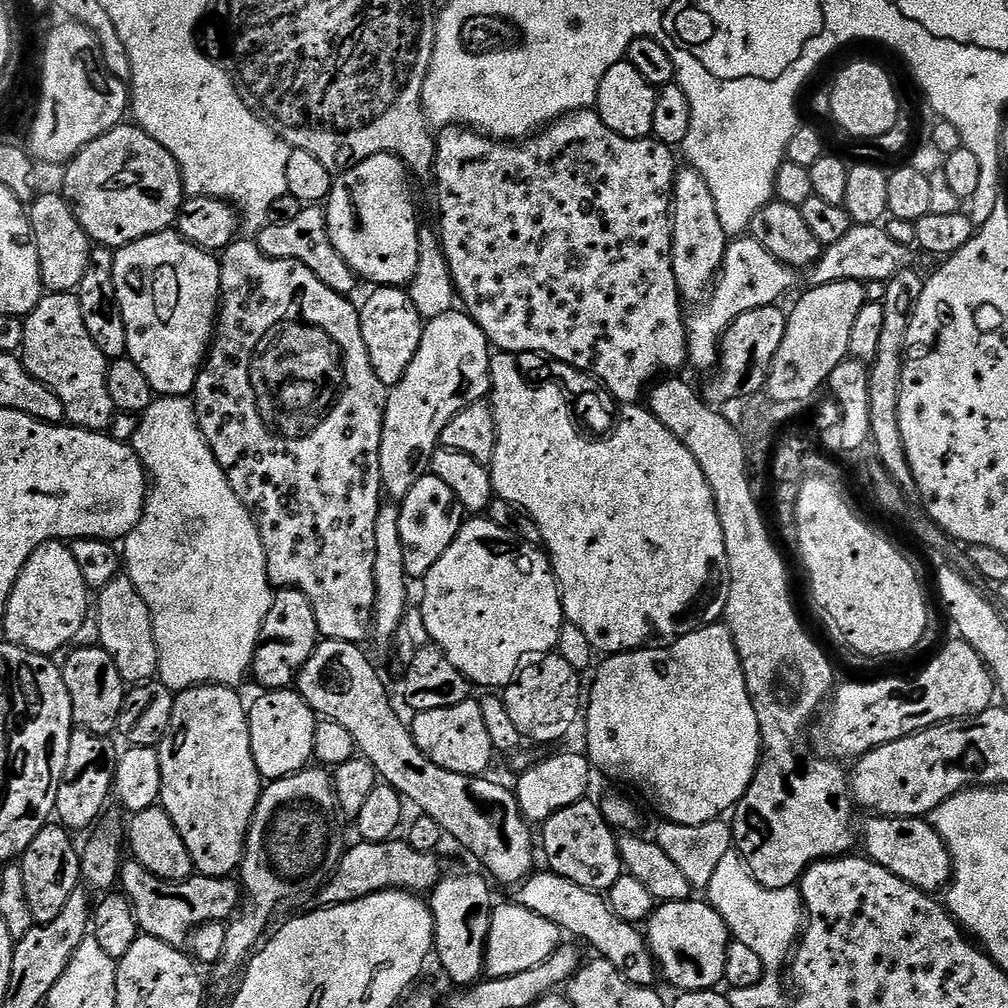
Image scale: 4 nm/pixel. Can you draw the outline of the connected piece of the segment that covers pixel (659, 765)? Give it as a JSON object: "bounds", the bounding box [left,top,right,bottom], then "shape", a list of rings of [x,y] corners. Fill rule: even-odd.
{"bounds":[582,622,762,826],"shape":[[[717,622],[714,624],[707,624],[705,628],[699,628],[693,632],[685,632],[683,634],[677,635],[676,640],[673,642],[669,648],[652,648],[653,646],[645,646],[642,648],[637,648],[635,652],[618,652],[612,655],[609,655],[607,658],[601,659],[604,660],[598,667],[595,669],[596,677],[592,680],[592,689],[587,689],[586,692],[586,715],[582,720],[582,728],[584,724],[584,736],[588,739],[588,748],[586,747],[586,755],[588,757],[589,765],[593,769],[596,768],[600,772],[605,772],[612,780],[625,780],[628,784],[633,784],[638,791],[644,792],[648,788],[648,792],[653,796],[652,804],[657,808],[658,811],[664,815],[663,819],[669,824],[681,824],[682,826],[702,826],[706,822],[711,820],[719,820],[725,814],[731,813],[735,809],[736,804],[742,797],[746,794],[746,790],[750,786],[750,782],[756,777],[756,770],[760,767],[762,763],[762,745],[760,743],[760,727],[758,726],[758,714],[754,714],[754,702],[750,702],[750,694],[748,693],[748,687],[746,686],[746,678],[744,677],[744,671],[740,665],[740,655],[738,650],[734,646],[734,638],[730,634],[727,623]]]}

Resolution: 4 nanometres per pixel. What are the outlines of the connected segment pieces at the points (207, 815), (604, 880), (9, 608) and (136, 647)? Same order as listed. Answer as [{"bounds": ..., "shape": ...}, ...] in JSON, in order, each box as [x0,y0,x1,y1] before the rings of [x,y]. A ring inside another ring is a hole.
[{"bounds":[159,684,262,877],"shape":[[[198,684],[176,696],[170,726],[160,740],[159,807],[170,814],[174,826],[190,850],[191,860],[199,875],[229,877],[240,866],[245,835],[262,791],[262,777],[250,750],[250,726],[246,700],[227,684]]]},{"bounds":[542,798,622,893],"shape":[[[585,798],[558,810],[542,825],[544,831],[544,856],[548,859],[547,867],[570,882],[578,882],[591,892],[607,893],[614,882],[622,875],[620,863],[620,845],[617,833],[602,818],[599,803],[592,798]]]},{"bounds":[2,540,90,656],"shape":[[[51,540],[38,546],[26,566],[22,566],[18,582],[14,582],[14,590],[6,602],[6,614],[2,617],[3,639],[43,656],[63,653],[73,643],[83,620],[90,616],[88,595],[86,578],[82,578],[82,570],[78,570],[78,562],[74,562],[74,554],[67,543]]]},{"bounds":[94,574,158,685],"shape":[[[127,574],[115,576],[107,586],[99,589],[97,596],[100,597],[94,600],[94,617],[98,622],[99,647],[104,648],[110,658],[114,658],[114,666],[118,666],[118,674],[122,674],[125,685],[155,681],[158,646],[154,642],[154,622],[146,602],[142,602],[142,594],[134,590],[134,582],[130,582]]]}]

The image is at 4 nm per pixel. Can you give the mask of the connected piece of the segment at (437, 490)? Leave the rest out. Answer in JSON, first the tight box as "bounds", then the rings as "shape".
{"bounds":[398,474,466,582],"shape":[[[431,474],[424,476],[404,500],[399,501],[400,521],[398,530],[402,530],[402,554],[406,554],[406,574],[416,582],[423,581],[429,570],[446,554],[446,550],[456,541],[460,526],[466,513],[460,507],[458,498],[454,498],[454,490],[442,482],[442,478]]]}

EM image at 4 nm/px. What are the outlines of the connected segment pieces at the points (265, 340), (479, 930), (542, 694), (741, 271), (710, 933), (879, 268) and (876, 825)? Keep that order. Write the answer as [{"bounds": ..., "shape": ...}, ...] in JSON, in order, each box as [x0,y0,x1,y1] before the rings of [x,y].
[{"bounds":[194,238,389,644],"shape":[[[237,238],[224,249],[220,262],[220,307],[214,329],[214,339],[208,349],[204,367],[196,380],[194,403],[196,421],[214,454],[218,466],[226,474],[234,494],[250,510],[266,550],[268,583],[273,589],[297,588],[310,602],[314,618],[318,622],[321,637],[326,640],[345,640],[360,644],[369,639],[372,626],[372,607],[376,601],[374,590],[374,522],[378,519],[382,503],[380,482],[380,443],[384,425],[384,408],[388,404],[389,385],[378,382],[370,354],[366,354],[366,342],[362,342],[362,326],[357,305],[347,296],[338,294],[326,286],[302,262],[275,260],[260,252],[251,239]]]},{"bounds":[430,872,494,986],"shape":[[[477,872],[441,875],[440,881],[430,893],[434,918],[434,956],[440,959],[445,974],[456,986],[471,986],[485,975],[484,951],[490,934],[494,899],[492,900],[492,892],[488,889],[489,881]]]},{"bounds":[502,654,582,744],"shape":[[[545,654],[529,663],[516,679],[503,689],[502,699],[506,711],[510,713],[514,726],[518,726],[518,730],[524,735],[525,741],[552,744],[555,740],[562,739],[575,724],[577,727],[582,716],[580,680],[581,673],[576,672],[574,666],[566,662],[566,658],[558,654]]]},{"bounds":[687,238,797,373],"shape":[[[736,238],[731,241],[720,264],[720,275],[707,300],[693,307],[687,313],[688,326],[688,364],[698,371],[711,373],[720,363],[720,339],[726,330],[746,310],[758,310],[770,306],[780,299],[796,284],[797,273],[787,268],[774,254],[765,250],[757,240]]]},{"bounds":[646,899,730,992],"shape":[[[703,899],[661,903],[646,921],[646,939],[659,975],[680,992],[706,992],[724,980],[730,933],[722,914]]]},{"bounds":[810,224,913,284],"shape":[[[858,224],[846,234],[846,238],[834,242],[834,246],[823,249],[820,259],[812,265],[810,275],[811,283],[829,284],[830,282],[842,282],[843,280],[886,280],[894,274],[898,274],[900,268],[907,268],[913,263],[913,249],[906,244],[894,242],[890,238],[887,227],[880,224]]]},{"bounds":[862,814,952,894],"shape":[[[875,814],[862,828],[863,855],[880,864],[890,874],[898,874],[902,882],[910,882],[918,890],[936,894],[947,889],[952,878],[952,859],[938,830],[927,819],[919,816],[882,816]]]}]

